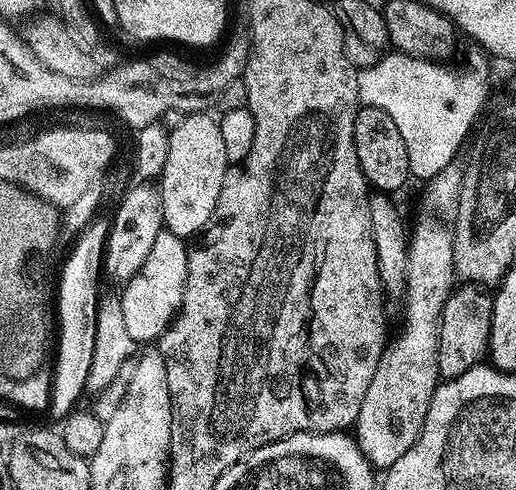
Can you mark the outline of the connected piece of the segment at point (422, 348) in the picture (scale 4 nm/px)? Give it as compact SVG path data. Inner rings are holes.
M428 215L422 221L423 227L415 231L413 228L407 243L406 310L402 313L402 330L389 338L376 375L372 375L372 383L368 383L364 403L360 403L356 422L358 449L378 471L390 469L392 463L416 443L440 384L438 324L444 303L456 285L454 235L451 228L432 222Z

